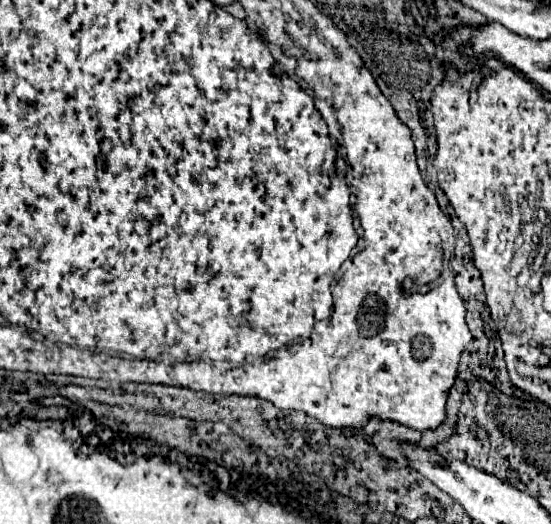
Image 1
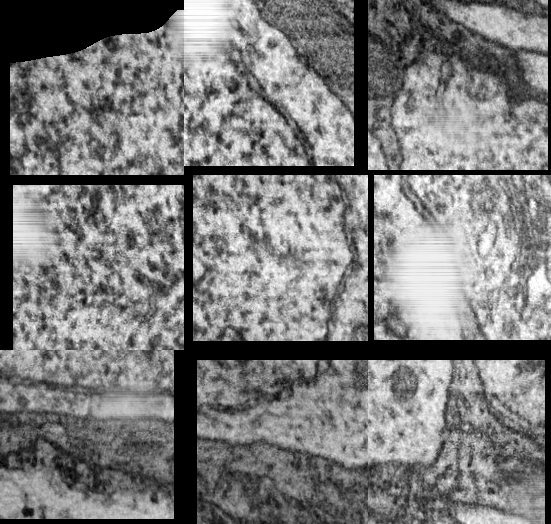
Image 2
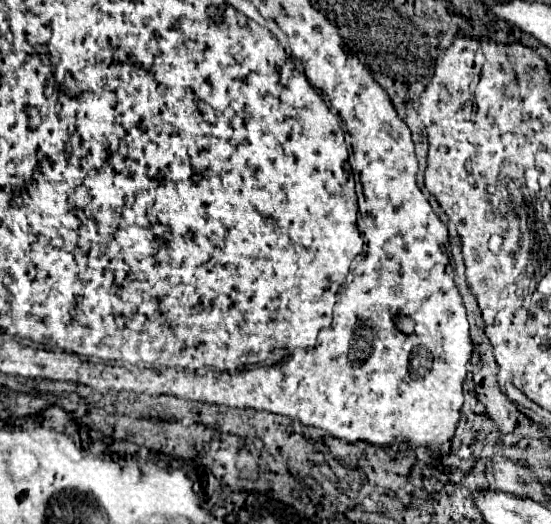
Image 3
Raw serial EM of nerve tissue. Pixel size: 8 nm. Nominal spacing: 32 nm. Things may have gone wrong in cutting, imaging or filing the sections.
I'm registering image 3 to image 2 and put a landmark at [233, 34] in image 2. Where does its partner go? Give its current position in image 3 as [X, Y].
[280, 17]

